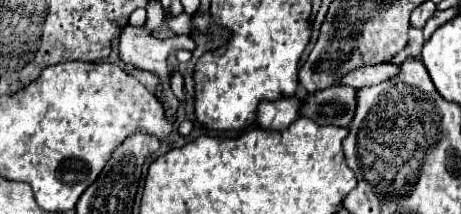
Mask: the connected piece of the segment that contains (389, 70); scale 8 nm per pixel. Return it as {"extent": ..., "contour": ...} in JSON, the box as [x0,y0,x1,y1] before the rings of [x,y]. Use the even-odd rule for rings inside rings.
{"extent":[337,64,399,88],"contour":[[[373,64],[373,66],[361,66],[343,78],[337,80],[341,86],[351,86],[351,88],[363,88],[363,86],[373,86],[383,82],[385,78],[391,78],[397,74],[399,66],[397,64]]]}

